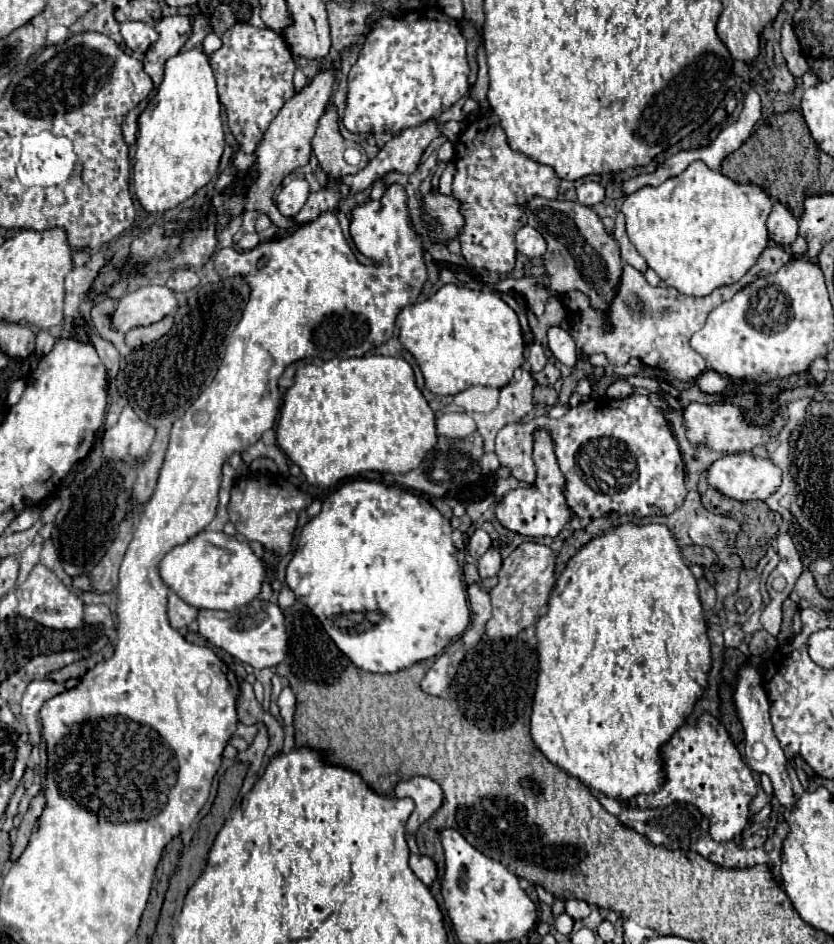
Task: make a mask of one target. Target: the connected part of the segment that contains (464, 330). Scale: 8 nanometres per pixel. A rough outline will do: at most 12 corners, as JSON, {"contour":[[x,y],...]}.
{"contour":[[443,285],[399,311],[425,387],[505,387],[523,363],[517,313]]}

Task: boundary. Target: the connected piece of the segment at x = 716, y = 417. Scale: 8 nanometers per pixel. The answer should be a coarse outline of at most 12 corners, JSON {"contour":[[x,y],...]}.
{"contour":[[691,403],[687,437],[713,451],[763,445],[783,425],[743,421],[735,405]]}

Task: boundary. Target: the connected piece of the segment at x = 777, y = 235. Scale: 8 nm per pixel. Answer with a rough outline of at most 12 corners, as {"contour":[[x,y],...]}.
{"contour":[[779,201],[767,219],[771,241],[789,247],[797,221]]}

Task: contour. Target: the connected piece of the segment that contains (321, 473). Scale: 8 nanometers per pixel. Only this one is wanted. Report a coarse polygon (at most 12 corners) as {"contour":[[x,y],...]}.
{"contour":[[401,357],[303,365],[277,445],[307,483],[409,473],[435,415]]}

